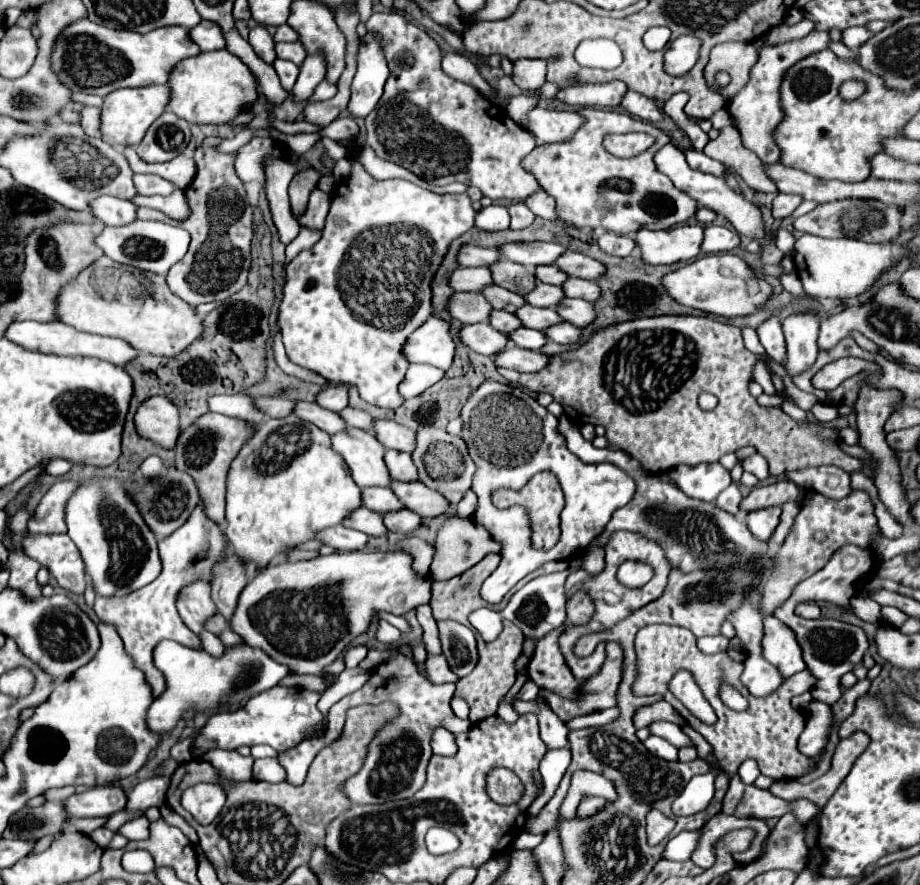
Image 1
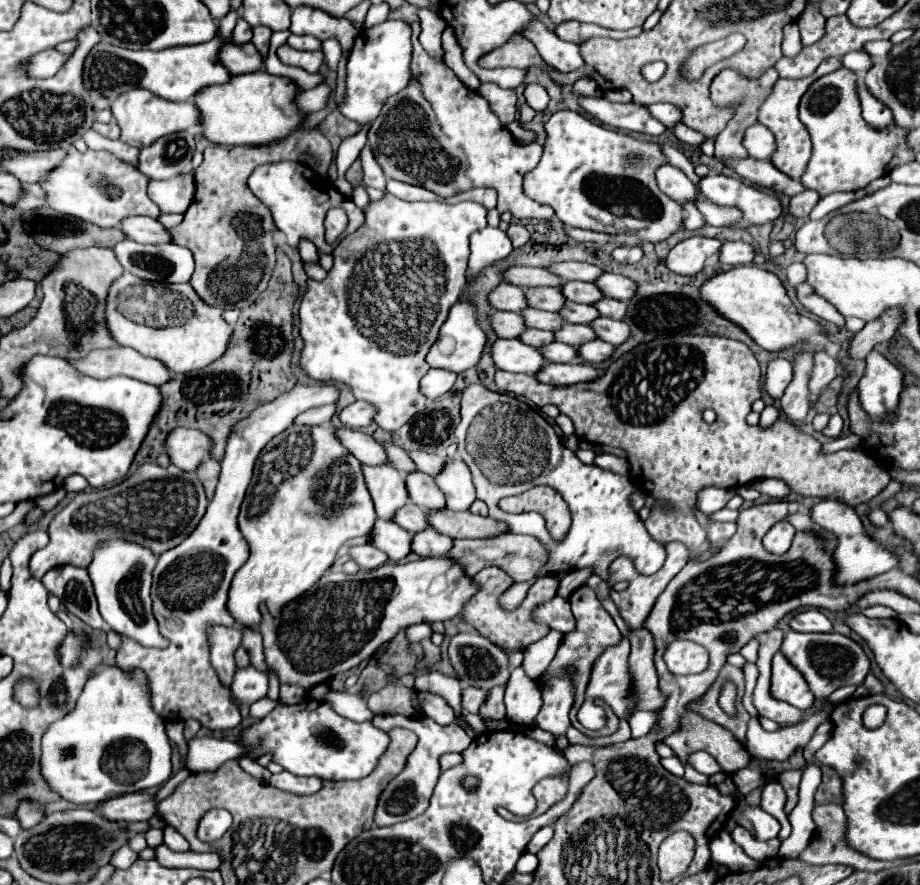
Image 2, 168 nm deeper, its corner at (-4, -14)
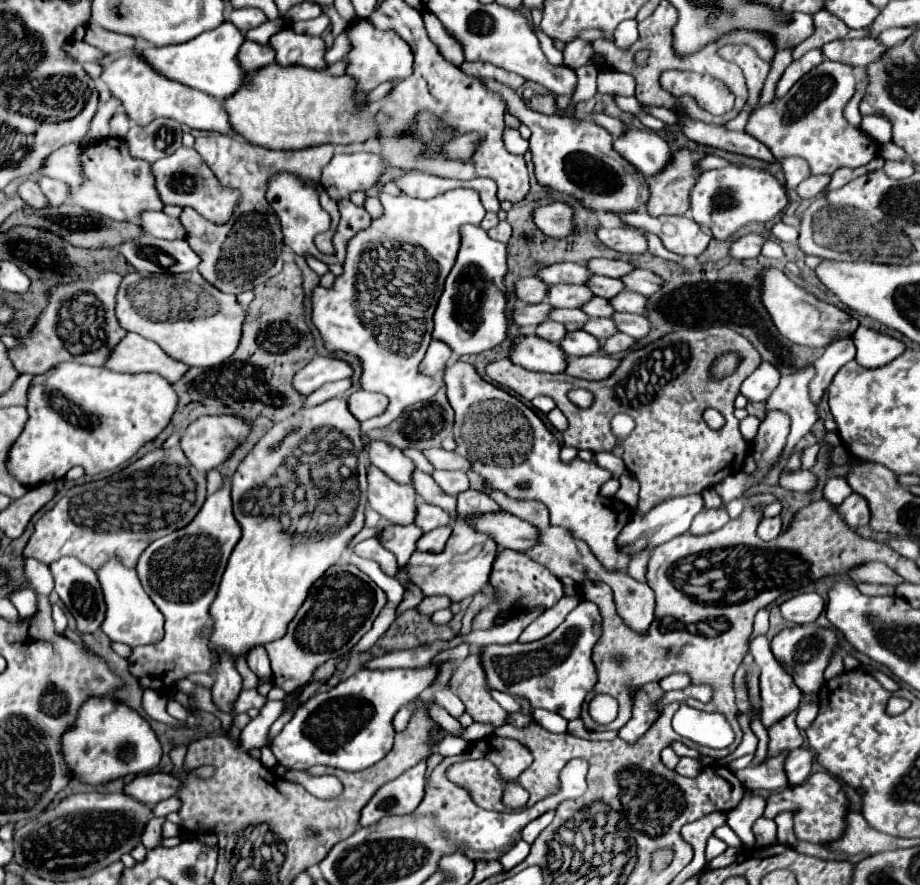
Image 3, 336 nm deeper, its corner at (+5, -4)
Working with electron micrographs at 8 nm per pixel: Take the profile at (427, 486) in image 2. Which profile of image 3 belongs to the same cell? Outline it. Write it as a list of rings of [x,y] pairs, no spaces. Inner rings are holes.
[[[416,470],[414,478],[412,478],[412,486],[416,488],[418,496],[424,498],[424,502],[434,504],[434,506],[440,506],[442,510],[448,510],[450,514],[456,512],[456,498],[450,496],[450,494],[446,494],[446,492],[430,478],[430,474]]]

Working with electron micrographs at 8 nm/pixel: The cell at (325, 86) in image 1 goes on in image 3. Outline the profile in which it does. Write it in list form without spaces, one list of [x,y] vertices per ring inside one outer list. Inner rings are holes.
[[[356,18],[350,24],[350,42],[352,42],[352,50],[346,56],[346,60],[350,62],[346,74],[352,74],[358,80],[358,90],[360,92],[370,92],[374,90],[378,84],[388,82],[388,80],[404,80],[412,74],[412,52],[410,46],[392,32],[380,32],[372,26],[372,22]]]

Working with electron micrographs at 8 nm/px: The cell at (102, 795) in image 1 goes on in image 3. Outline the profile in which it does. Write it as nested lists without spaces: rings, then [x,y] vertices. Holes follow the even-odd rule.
[[[164,772],[138,776],[124,788],[126,794],[132,794],[136,800],[150,806],[176,796],[178,790],[180,790],[180,778],[176,778],[174,774],[164,774]]]

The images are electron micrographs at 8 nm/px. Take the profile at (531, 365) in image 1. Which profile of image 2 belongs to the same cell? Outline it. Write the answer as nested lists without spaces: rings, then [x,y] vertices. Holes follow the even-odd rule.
[[[545,364],[537,374],[537,380],[543,384],[553,384],[553,386],[571,386],[579,382],[587,382],[597,378],[597,372],[589,364]]]

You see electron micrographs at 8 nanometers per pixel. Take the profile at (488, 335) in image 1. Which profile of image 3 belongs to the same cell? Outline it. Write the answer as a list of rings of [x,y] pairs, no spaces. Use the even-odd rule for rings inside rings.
[[[538,336],[516,338],[510,360],[534,372],[562,372],[568,364],[566,354],[558,344],[546,342]]]

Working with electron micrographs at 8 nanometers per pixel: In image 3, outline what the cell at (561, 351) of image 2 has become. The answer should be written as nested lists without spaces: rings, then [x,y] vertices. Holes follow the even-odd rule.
[[[578,330],[578,332],[572,332],[568,334],[568,338],[564,338],[564,342],[560,342],[560,348],[568,354],[568,356],[590,356],[590,354],[600,354],[602,352],[602,342],[584,332],[584,330]]]

